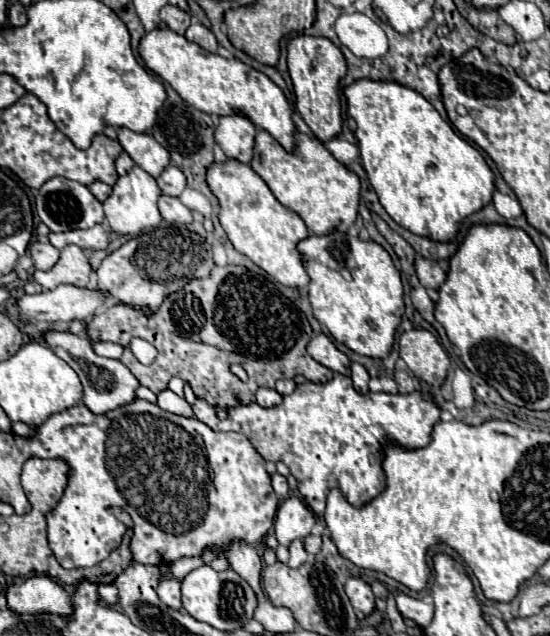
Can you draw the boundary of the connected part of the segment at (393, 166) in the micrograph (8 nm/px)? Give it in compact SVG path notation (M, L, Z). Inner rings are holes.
M355 80L343 88L349 116L355 120L361 164L381 206L403 228L447 242L463 218L491 202L493 172L481 152L463 140L447 120L415 90L397 82Z

